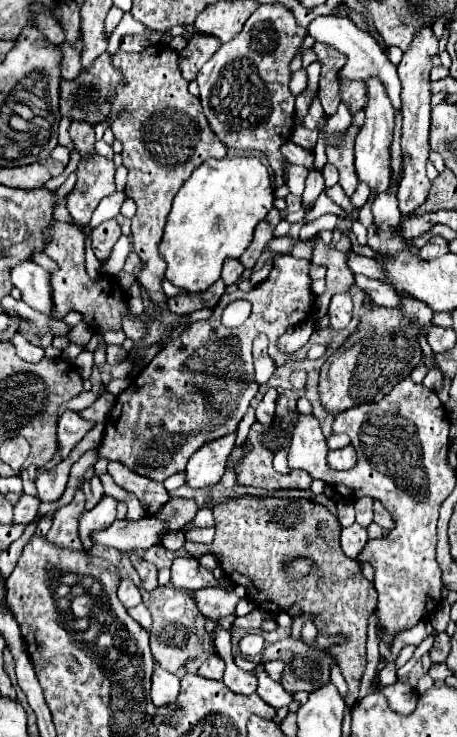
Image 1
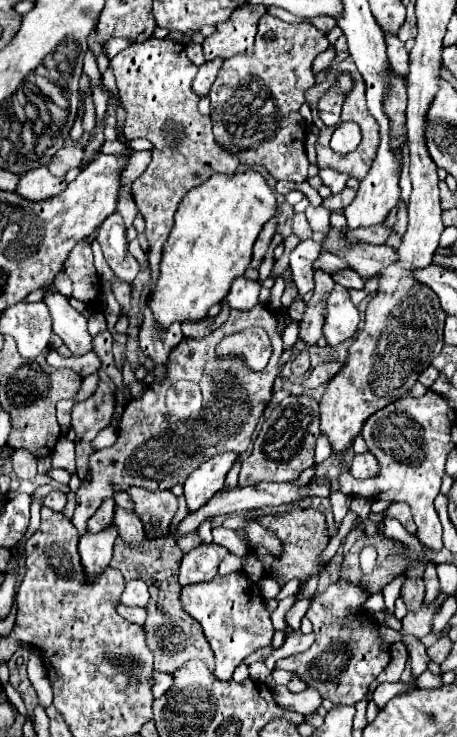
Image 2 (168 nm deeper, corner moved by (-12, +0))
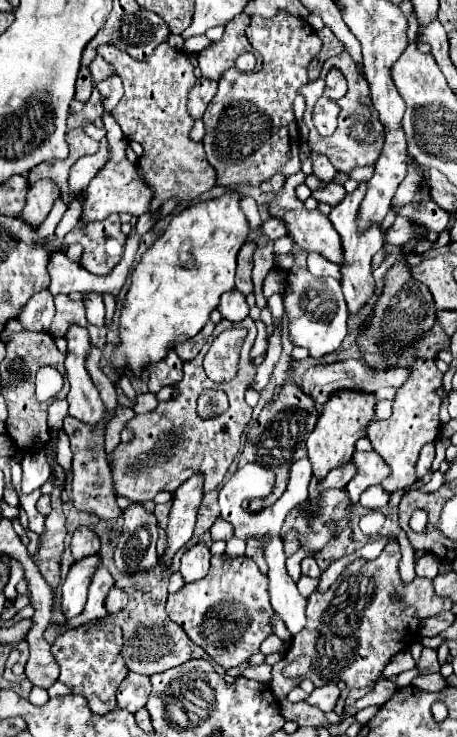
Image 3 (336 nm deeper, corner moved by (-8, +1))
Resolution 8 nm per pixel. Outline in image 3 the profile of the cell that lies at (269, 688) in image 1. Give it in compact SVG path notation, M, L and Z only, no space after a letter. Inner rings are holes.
M328 685L328 687L316 687L306 697L306 703L314 705L314 707L318 707L322 711L332 711L336 701L338 701L338 697L340 697L340 689L338 687L332 687L332 685Z

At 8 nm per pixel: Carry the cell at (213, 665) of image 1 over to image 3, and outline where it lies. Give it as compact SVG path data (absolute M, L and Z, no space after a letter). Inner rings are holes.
M220 555L220 557L212 557L212 565L210 571L204 579L194 581L184 585L180 591L170 593L168 595L168 603L166 603L166 613L172 621L176 621L186 633L188 637L200 645L220 667L224 669L232 669L242 665L244 661L248 661L254 653L260 651L260 643L272 633L270 627L270 617L274 613L270 599L268 599L268 579L264 573L258 571L256 563L248 557L228 557L228 555Z

